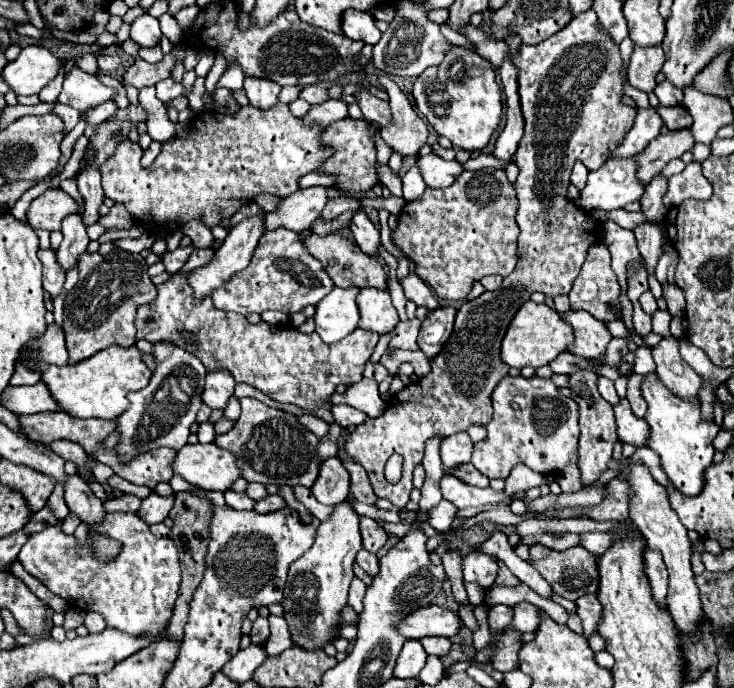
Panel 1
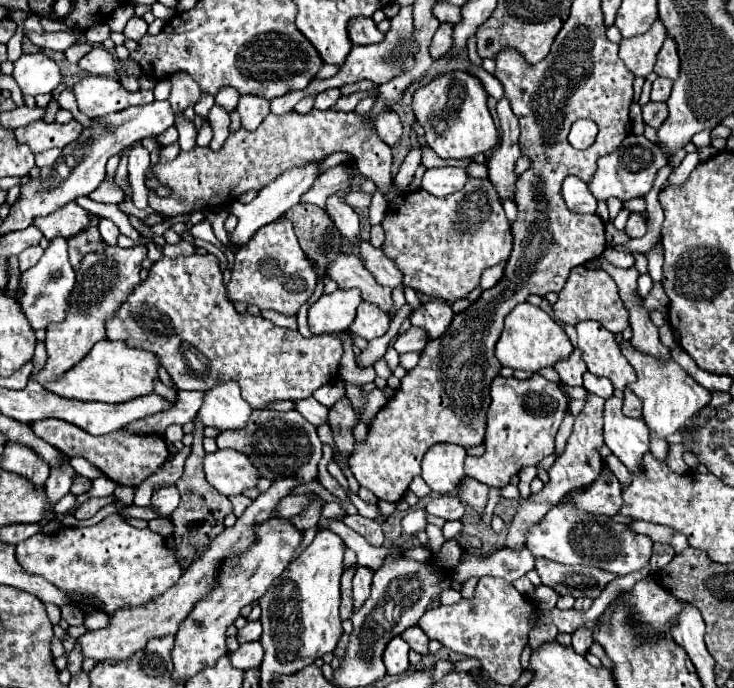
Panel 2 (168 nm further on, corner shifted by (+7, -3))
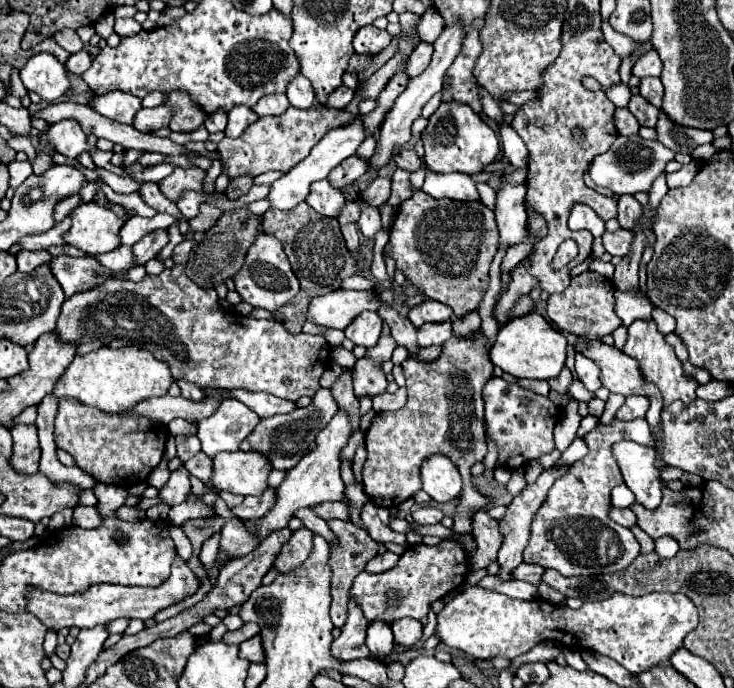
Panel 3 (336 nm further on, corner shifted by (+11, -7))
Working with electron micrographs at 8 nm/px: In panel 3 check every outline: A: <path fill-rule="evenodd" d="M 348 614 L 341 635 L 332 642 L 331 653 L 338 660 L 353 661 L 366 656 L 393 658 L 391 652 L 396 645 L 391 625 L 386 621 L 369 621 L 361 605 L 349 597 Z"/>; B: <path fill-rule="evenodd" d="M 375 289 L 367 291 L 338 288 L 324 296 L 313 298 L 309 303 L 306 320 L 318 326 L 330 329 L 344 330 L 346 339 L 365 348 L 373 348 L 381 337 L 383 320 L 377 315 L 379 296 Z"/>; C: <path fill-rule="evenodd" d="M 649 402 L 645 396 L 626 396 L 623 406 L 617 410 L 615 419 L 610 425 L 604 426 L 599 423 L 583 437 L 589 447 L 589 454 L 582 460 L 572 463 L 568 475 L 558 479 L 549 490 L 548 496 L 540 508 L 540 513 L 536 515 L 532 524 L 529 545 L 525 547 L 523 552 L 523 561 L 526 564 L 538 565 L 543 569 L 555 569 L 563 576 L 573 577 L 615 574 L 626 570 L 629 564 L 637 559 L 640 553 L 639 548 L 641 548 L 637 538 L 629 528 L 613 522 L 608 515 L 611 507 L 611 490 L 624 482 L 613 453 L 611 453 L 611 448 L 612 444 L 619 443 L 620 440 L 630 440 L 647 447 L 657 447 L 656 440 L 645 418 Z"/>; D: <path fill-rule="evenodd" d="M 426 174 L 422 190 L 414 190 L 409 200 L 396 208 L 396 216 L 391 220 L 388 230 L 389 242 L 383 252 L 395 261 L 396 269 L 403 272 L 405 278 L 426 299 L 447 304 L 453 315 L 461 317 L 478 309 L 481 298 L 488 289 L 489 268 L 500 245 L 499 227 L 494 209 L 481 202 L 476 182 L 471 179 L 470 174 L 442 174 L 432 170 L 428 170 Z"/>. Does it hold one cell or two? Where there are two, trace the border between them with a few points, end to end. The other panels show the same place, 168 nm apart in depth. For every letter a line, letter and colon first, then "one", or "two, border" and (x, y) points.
A: two, border (370, 621), (365, 632), (365, 644), (371, 655)
B: two, border (375, 311), (371, 309), (361, 311), (346, 326), (344, 331)
C: two, border (644, 417), (628, 421), (615, 419)
D: two, border (422, 188), (435, 198), (479, 199)

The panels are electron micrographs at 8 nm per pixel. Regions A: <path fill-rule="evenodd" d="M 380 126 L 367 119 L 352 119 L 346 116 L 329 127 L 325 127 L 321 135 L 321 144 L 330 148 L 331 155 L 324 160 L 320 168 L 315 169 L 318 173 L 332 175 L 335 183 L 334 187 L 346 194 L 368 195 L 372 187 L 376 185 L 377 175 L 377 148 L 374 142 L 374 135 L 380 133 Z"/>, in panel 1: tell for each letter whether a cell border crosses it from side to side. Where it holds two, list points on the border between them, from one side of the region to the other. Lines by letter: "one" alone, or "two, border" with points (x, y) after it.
A: one

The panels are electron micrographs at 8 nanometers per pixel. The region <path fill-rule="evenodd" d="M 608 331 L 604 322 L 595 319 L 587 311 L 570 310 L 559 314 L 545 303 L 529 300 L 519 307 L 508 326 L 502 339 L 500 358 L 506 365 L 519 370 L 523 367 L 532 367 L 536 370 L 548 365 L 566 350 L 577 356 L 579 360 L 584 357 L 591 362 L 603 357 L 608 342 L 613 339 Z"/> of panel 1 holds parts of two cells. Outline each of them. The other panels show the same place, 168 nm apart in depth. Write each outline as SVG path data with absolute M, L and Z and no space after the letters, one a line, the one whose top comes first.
M526 301L519 307L514 315L504 339L502 339L500 358L503 363L514 369L532 367L534 370L548 365L555 360L560 353L568 350L568 346L574 341L572 326L564 321L561 314L545 303Z
M570 310L561 316L572 326L574 333L574 341L568 346L568 352L579 360L582 357L589 359L588 362L603 357L608 342L613 339L604 322L583 310Z

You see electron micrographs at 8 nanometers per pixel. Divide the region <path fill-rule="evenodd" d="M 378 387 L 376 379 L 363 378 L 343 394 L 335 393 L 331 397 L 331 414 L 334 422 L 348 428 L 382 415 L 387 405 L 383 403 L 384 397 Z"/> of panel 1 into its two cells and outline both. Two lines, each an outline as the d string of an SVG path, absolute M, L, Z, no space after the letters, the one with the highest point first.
M363 378L355 384L350 386L343 394L335 393L331 397L331 406L337 404L350 405L355 407L368 415L368 418L376 418L384 413L387 405L383 403L384 397L378 389L378 381L371 378Z
M333 405L331 406L331 412L334 422L342 425L344 428L348 428L351 425L361 425L361 423L365 423L365 421L369 420L366 413L355 409L355 407L350 407L350 405Z

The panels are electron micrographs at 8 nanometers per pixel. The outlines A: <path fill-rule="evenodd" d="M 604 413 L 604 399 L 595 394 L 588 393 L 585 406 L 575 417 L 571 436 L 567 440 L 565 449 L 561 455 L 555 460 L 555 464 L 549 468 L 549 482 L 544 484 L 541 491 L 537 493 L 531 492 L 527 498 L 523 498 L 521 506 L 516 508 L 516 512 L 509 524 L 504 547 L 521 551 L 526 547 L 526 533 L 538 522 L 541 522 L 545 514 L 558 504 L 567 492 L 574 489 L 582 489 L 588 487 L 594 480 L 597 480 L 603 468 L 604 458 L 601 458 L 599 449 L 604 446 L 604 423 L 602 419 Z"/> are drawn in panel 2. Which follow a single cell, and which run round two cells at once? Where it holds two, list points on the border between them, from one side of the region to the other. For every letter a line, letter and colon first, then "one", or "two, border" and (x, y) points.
A: one

